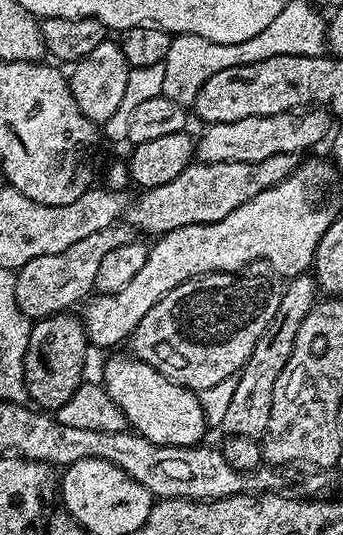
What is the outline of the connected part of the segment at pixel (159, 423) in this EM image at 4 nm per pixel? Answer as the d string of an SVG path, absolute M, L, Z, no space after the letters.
M132 355L129 356L111 357L105 364L105 380L103 379L105 393L111 398L111 402L115 402L115 406L119 406L119 410L123 410L126 425L137 435L146 436L148 440L156 444L166 444L167 446L201 444L204 441L207 425L200 395L181 384L176 384L173 380L168 380L166 376L159 374L145 361L138 360Z

